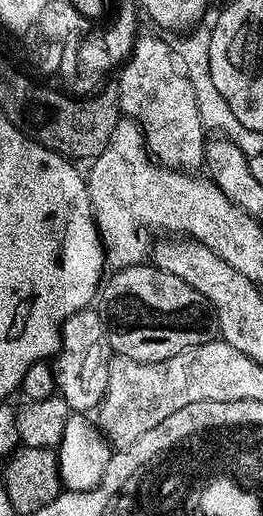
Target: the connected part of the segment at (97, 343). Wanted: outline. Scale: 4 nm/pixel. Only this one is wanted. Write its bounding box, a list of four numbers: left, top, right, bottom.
[56,307,111,413]

